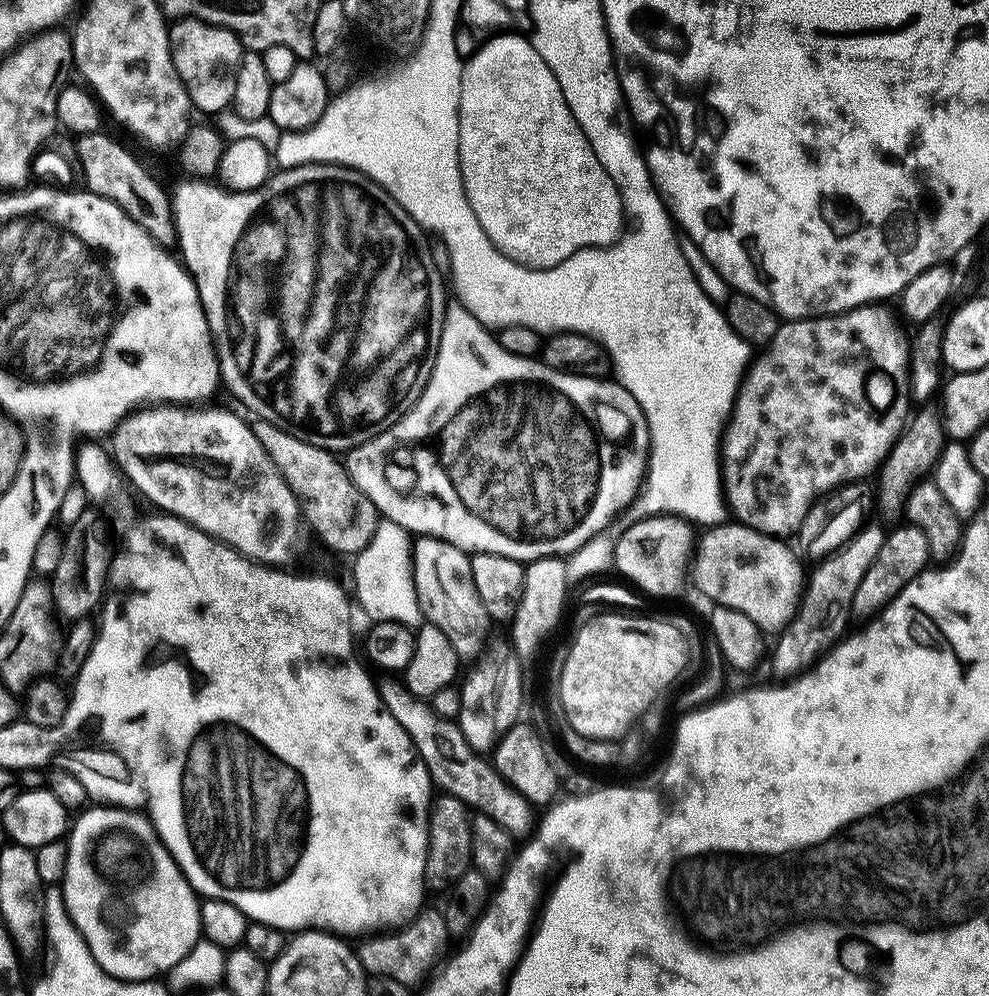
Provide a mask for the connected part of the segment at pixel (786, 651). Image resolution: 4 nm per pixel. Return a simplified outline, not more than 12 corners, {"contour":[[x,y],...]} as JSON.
{"contour":[[865,523],[811,569],[796,617],[775,637],[780,678],[845,635],[854,593],[882,550]]}

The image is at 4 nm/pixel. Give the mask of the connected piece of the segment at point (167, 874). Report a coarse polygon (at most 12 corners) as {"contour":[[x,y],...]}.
{"contour":[[88,806],[65,908],[115,980],[201,939],[198,894],[143,811]]}

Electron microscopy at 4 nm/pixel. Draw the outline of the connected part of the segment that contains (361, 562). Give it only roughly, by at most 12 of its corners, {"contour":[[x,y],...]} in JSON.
{"contour":[[381,519],[356,553],[354,600],[369,621],[425,623],[413,537]]}

